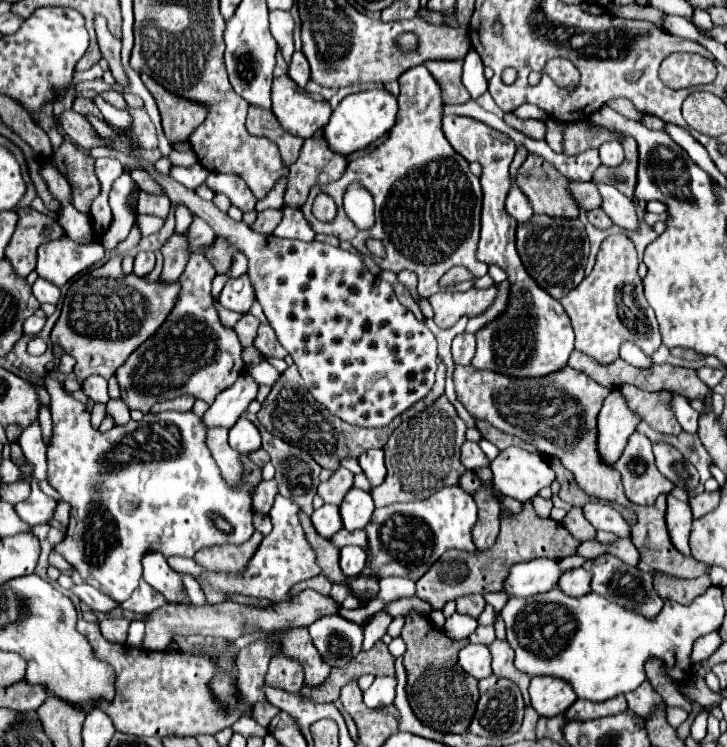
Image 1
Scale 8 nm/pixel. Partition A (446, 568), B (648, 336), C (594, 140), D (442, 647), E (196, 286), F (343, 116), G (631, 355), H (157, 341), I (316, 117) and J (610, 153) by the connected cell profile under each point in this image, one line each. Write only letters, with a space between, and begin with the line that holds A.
A
B
C
D
E H
F
G
I
J

